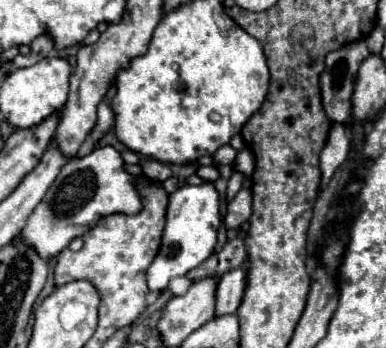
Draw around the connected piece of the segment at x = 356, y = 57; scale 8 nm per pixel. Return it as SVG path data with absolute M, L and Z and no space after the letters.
M364 41L344 45L326 57L326 69L320 75L320 91L324 111L332 121L346 121L350 115L350 97L358 77L358 69L370 51Z

